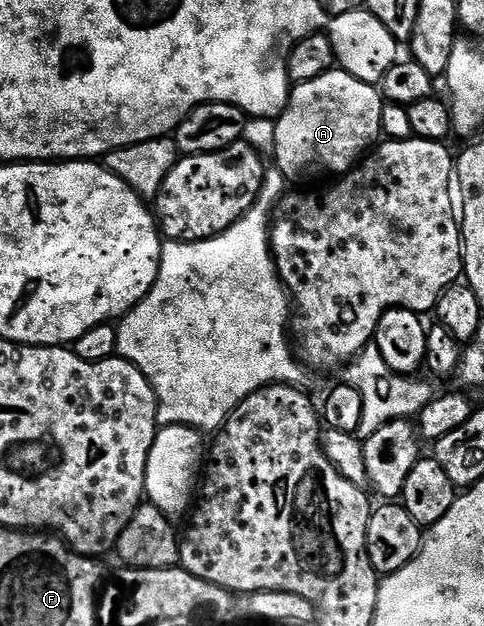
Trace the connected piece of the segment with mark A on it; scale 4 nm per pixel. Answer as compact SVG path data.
M333 68L315 80L297 83L289 93L288 107L275 119L275 169L288 180L316 178L319 174L347 174L377 145L381 137L380 129L384 126L384 106L386 107L385 99L375 85L360 81L341 68Z

